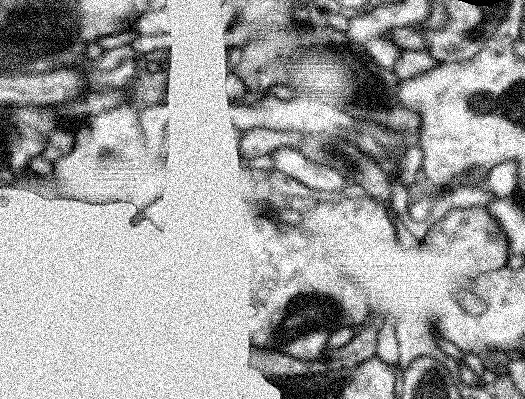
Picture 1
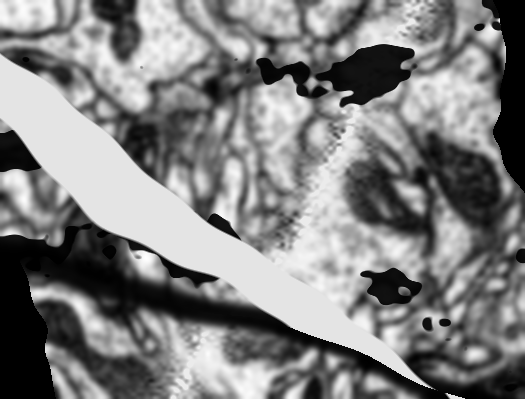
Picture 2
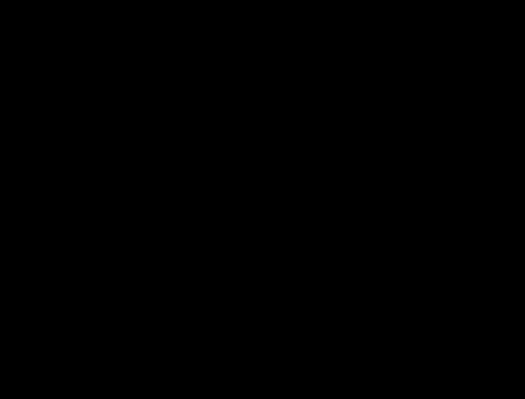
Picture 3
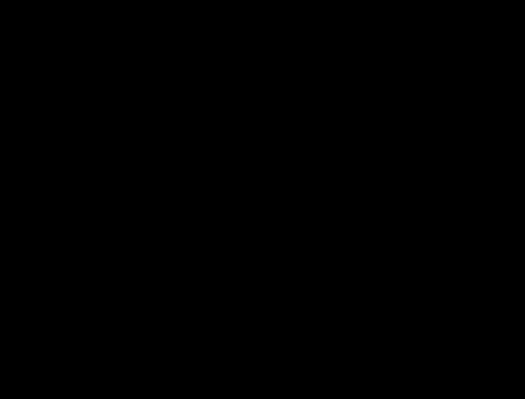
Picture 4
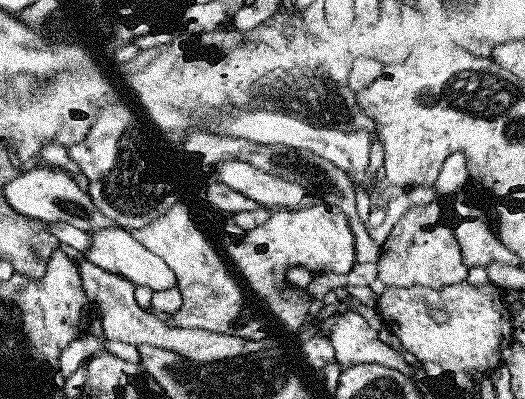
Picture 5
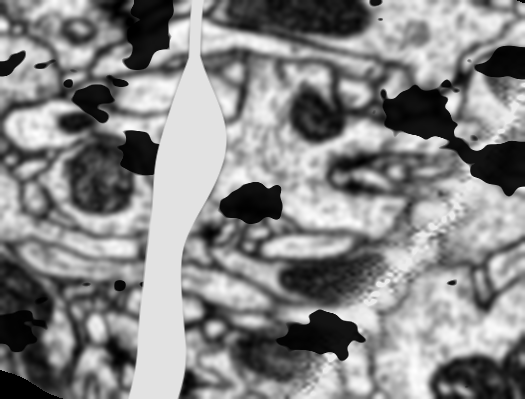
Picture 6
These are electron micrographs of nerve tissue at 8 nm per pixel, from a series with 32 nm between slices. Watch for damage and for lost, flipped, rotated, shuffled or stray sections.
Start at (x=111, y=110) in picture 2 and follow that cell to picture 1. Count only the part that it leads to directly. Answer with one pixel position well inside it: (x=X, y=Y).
(x=415, y=62)

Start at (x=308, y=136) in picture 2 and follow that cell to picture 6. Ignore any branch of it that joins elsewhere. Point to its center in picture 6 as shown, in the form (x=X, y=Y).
(x=339, y=177)

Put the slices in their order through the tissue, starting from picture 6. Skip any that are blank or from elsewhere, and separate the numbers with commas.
6, 5, 1, 2

